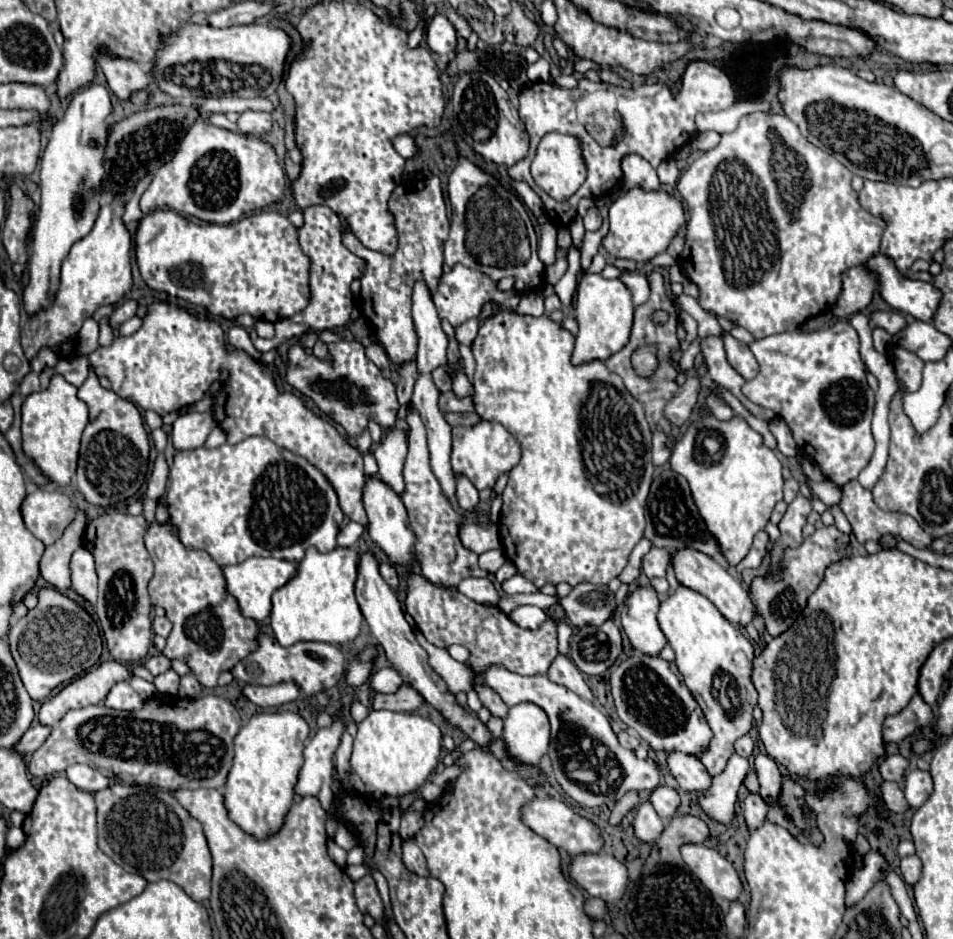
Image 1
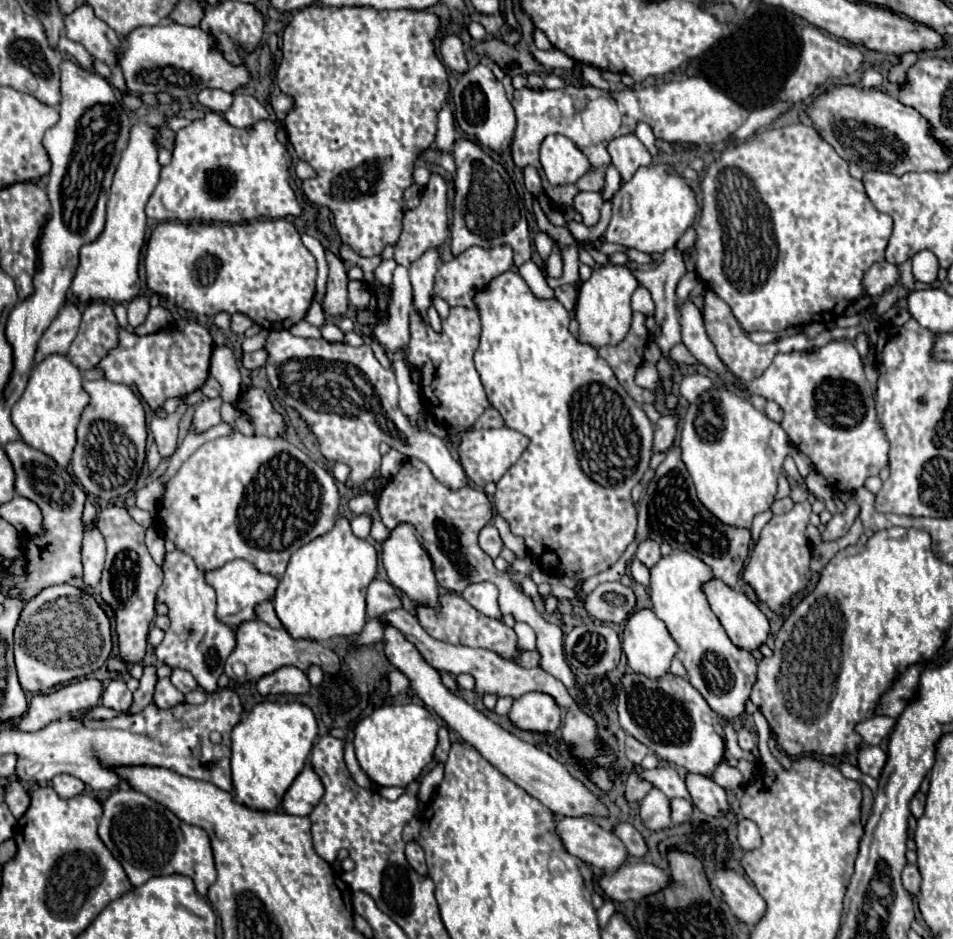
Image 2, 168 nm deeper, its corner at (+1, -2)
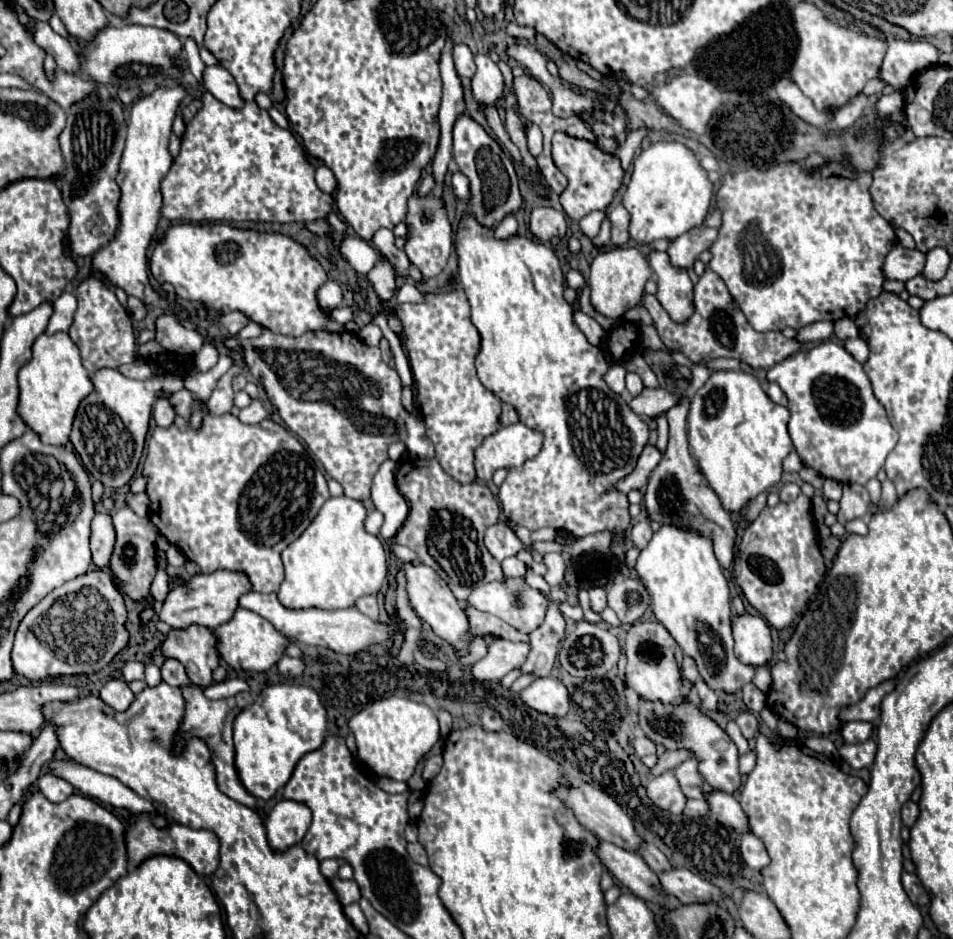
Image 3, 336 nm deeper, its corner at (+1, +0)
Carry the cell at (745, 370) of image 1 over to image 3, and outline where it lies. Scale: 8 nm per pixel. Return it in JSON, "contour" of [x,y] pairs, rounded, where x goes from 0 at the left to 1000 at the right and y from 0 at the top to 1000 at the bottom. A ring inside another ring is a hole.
{"contour":[[[741,286],[735,299],[728,304],[728,335],[720,346],[709,346],[686,314],[676,314],[674,325],[680,329],[682,338],[686,340],[695,365],[699,370],[714,372],[728,387],[749,380],[768,380],[785,389],[787,393],[808,393],[810,389],[839,374],[844,367],[837,361],[825,361],[818,353],[804,353],[804,355],[791,353],[789,346],[783,342],[781,333],[768,321],[760,299],[756,299],[756,295],[751,295],[751,291],[747,291],[745,286]]]}

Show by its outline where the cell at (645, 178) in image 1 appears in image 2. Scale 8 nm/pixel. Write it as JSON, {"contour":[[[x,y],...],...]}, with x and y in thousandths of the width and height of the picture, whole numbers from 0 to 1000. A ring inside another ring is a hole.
{"contour":[[[665,142],[651,144],[651,146],[642,148],[638,152],[638,163],[655,193],[663,191],[663,186],[667,184],[669,178],[684,174],[680,159],[674,154],[674,150]]]}

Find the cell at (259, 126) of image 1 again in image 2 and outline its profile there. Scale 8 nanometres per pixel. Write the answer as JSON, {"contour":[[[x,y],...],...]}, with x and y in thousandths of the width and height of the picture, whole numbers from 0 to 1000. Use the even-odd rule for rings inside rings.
{"contour":[[[246,99],[243,103],[246,103],[246,108],[243,108],[241,116],[235,118],[235,125],[237,125],[237,129],[241,133],[246,133],[246,135],[262,135],[269,129],[281,127],[281,118],[264,101]]]}

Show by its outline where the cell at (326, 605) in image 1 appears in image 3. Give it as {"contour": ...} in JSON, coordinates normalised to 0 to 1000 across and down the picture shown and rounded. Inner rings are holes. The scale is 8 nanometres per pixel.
{"contour":[[[363,527],[346,529],[327,559],[296,587],[300,614],[292,640],[300,649],[363,649],[382,632],[397,632],[405,610],[405,589],[397,572],[382,565],[384,540]]]}

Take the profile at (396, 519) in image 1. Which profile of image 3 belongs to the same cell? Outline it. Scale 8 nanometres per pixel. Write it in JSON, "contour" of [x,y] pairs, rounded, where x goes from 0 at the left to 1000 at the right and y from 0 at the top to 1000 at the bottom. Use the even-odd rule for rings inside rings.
{"contour":[[[420,600],[420,608],[426,612],[426,632],[430,638],[430,644],[434,646],[434,651],[439,653],[439,657],[443,657],[460,678],[468,681],[478,693],[489,691],[493,678],[491,678],[491,659],[485,651],[485,646],[481,644],[478,636],[474,634],[474,629],[470,627],[468,619],[458,612],[458,608],[445,600]]]}

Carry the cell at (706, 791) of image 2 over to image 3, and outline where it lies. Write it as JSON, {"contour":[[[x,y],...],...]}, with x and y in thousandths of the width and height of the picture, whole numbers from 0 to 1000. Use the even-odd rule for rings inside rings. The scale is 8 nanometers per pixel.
{"contour":[[[747,840],[743,847],[741,847],[741,855],[743,855],[743,862],[745,862],[745,870],[764,881],[764,883],[772,883],[772,885],[785,885],[785,872],[783,872],[783,866],[779,864],[776,855],[772,853],[770,847],[762,845],[762,842],[753,842],[753,840]]]}

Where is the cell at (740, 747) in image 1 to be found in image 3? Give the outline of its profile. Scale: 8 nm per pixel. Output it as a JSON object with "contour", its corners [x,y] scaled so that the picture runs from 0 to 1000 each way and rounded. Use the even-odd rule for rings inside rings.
{"contour":[[[785,757],[776,759],[776,761],[772,764],[772,770],[774,770],[774,774],[776,774],[776,778],[779,778],[779,783],[781,783],[783,787],[789,787],[789,785],[795,781],[795,768],[793,768],[793,764],[791,764],[789,759],[785,759]]]}

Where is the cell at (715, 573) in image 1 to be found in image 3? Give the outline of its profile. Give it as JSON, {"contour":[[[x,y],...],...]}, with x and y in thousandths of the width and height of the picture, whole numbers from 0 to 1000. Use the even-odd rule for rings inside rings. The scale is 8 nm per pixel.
{"contour":[[[768,655],[770,695],[772,700],[789,710],[804,708],[810,700],[810,678],[806,663],[797,655]]]}

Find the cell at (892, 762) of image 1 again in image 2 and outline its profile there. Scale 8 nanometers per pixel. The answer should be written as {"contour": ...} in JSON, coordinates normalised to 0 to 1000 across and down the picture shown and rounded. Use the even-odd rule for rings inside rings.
{"contour":[[[907,796],[900,800],[898,815],[907,825],[921,830],[928,813],[930,813],[930,802],[923,796]]]}

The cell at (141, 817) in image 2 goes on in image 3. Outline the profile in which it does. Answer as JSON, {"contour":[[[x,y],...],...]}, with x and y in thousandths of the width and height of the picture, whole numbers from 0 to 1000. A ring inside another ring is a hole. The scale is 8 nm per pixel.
{"contour":[[[141,866],[134,872],[130,891],[132,891],[132,911],[134,911],[136,923],[145,923],[151,917],[166,913],[166,911],[176,911],[176,913],[187,913],[187,915],[195,917],[212,934],[220,934],[227,928],[229,917],[231,917],[231,911],[229,911],[231,900],[229,900],[229,891],[222,885],[214,885],[214,883],[204,885],[193,879],[187,879],[187,881],[176,879],[176,881],[168,883],[162,879],[162,870],[164,870],[164,866]]]}

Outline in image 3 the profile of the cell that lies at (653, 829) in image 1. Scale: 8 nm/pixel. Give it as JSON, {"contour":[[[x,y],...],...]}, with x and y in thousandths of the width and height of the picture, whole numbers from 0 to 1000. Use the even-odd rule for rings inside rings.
{"contour":[[[705,821],[682,830],[678,834],[678,842],[682,853],[690,862],[697,862],[705,868],[714,868],[720,857],[720,849],[714,845],[714,836],[709,836],[709,827],[705,827]]]}

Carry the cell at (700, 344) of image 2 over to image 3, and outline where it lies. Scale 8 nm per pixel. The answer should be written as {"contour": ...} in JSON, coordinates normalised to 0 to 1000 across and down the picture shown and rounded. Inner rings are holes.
{"contour":[[[684,267],[682,269],[682,282],[688,291],[688,301],[690,301],[690,321],[693,325],[701,331],[707,344],[716,346],[720,340],[726,338],[728,325],[728,304],[718,286],[709,286],[701,278],[701,269]]]}

